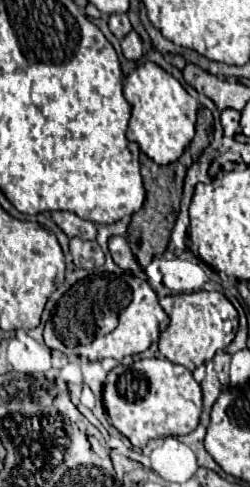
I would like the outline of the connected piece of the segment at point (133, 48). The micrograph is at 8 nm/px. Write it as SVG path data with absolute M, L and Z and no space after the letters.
M131 30L123 40L121 40L121 50L123 50L123 56L129 58L129 60L139 60L143 56L143 44L141 44L141 38L135 30Z

